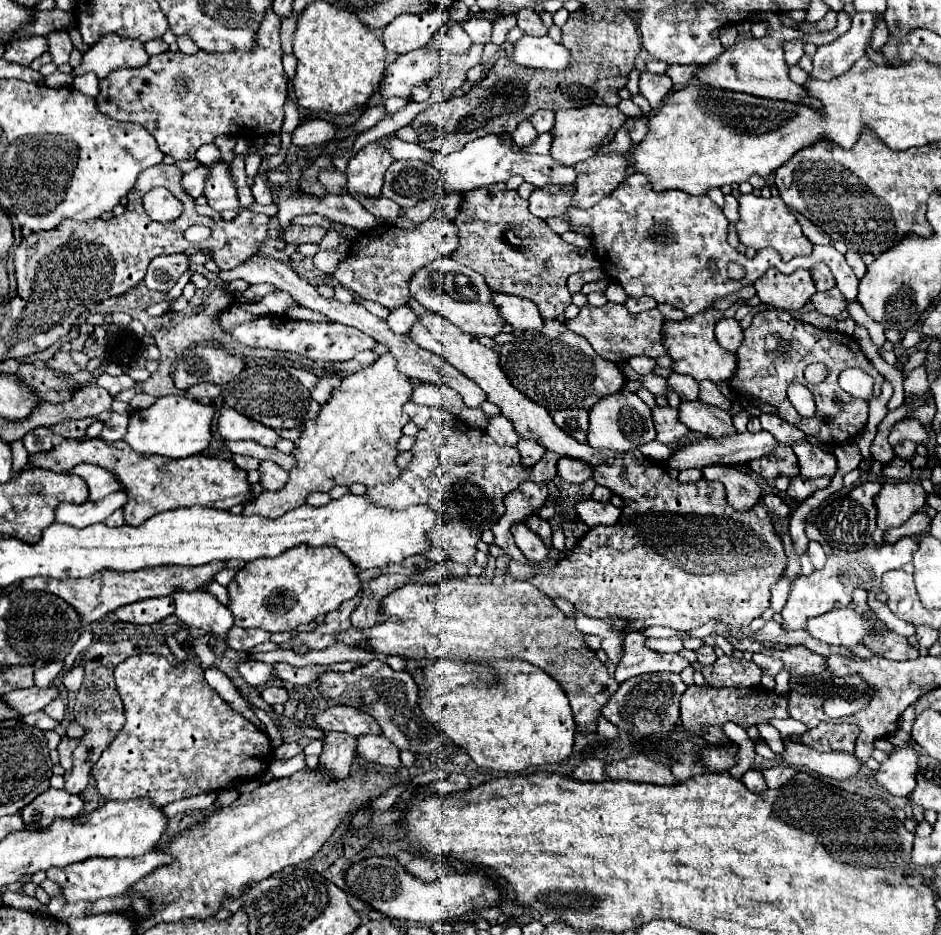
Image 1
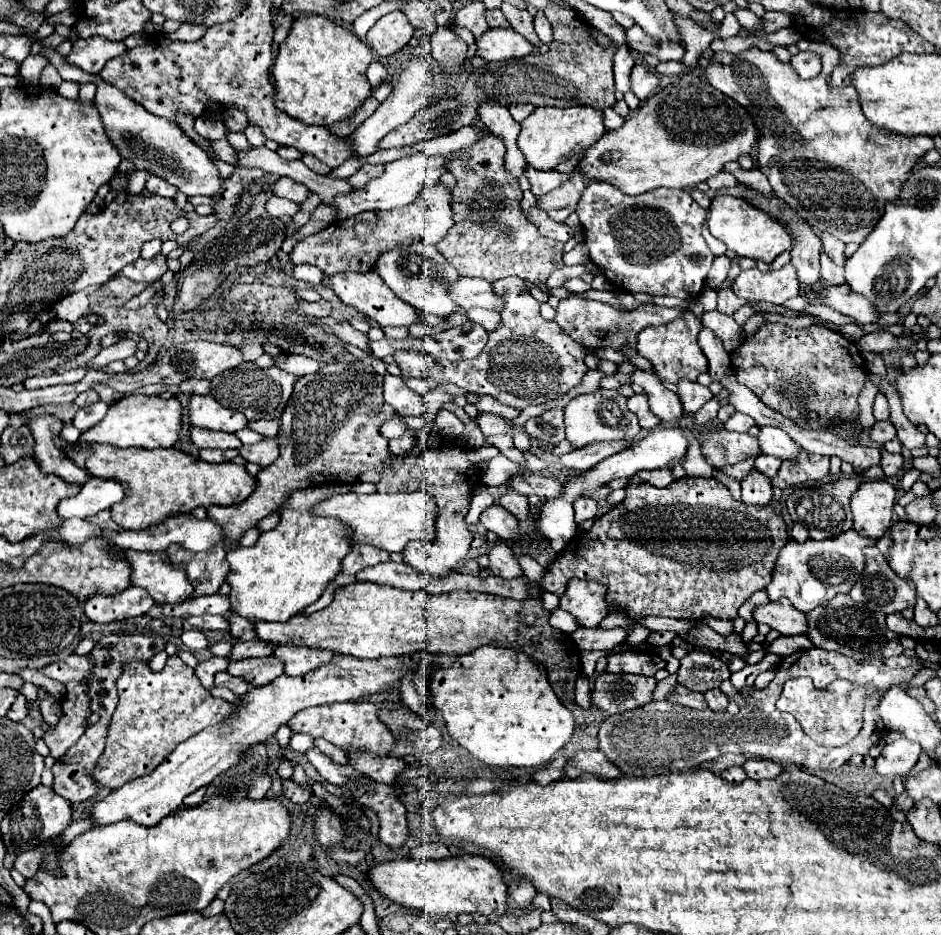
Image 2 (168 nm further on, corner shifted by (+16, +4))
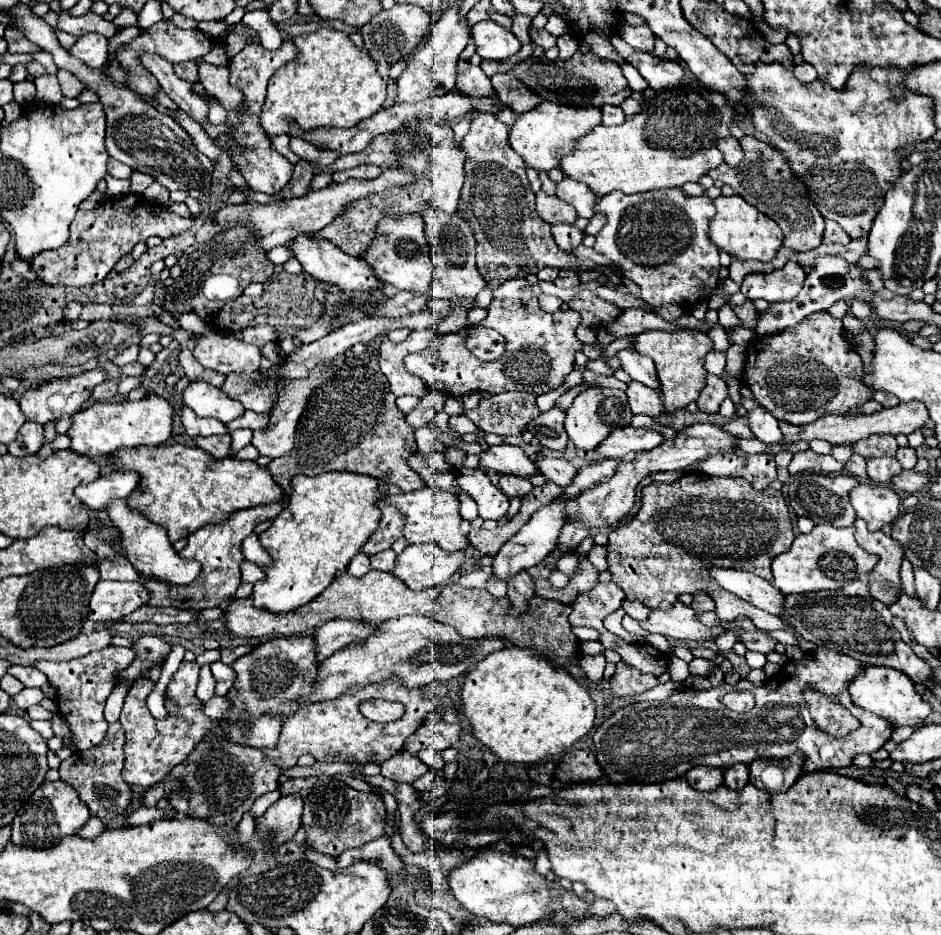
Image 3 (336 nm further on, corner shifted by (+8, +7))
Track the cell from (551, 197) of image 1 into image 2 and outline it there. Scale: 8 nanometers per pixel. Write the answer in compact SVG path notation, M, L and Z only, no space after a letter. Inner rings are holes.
M526 191L524 193L524 199L522 199L522 209L524 213L528 215L528 221L534 223L538 227L538 231L550 239L556 239L556 241L568 241L574 231L566 225L566 223L558 223L558 221L552 221L544 211L540 211L536 207L536 197Z

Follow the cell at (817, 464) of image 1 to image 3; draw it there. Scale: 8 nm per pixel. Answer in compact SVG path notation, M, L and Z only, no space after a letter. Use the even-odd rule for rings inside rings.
M756 408L750 416L750 428L754 432L754 436L764 442L764 444L780 444L784 440L784 434L778 426L778 420L766 410L766 408Z

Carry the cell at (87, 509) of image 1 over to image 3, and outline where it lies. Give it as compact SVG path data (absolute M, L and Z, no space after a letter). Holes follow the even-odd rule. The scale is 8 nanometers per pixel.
M110 472L110 476L100 476L92 484L78 486L74 494L90 510L104 510L112 500L128 498L128 494L136 488L136 482L138 476L134 472Z

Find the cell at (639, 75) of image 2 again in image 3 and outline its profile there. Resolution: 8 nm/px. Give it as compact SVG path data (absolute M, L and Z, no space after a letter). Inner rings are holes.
M634 50L626 60L632 62L638 68L638 72L644 76L644 80L650 84L652 90L674 86L684 76L684 70L682 70L682 66L678 62L658 58L654 54L650 54L650 52Z

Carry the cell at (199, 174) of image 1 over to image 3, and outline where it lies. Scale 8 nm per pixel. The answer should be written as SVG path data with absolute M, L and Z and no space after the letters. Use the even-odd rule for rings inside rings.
M132 172L130 182L132 182L132 188L134 188L134 194L142 194L154 182L154 178L148 176L148 174L142 174L142 172Z

